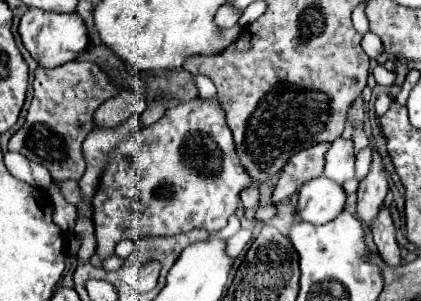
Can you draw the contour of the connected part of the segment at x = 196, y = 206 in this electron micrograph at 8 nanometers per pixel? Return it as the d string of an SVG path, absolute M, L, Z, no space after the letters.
M202 98L180 102L152 126L140 128L128 140L122 140L110 152L102 174L104 178L100 176L98 190L92 198L92 222L96 228L96 252L100 258L112 256L114 246L124 238L172 238L194 228L204 228L208 232L220 230L242 206L240 192L258 184L240 164L220 104Z

